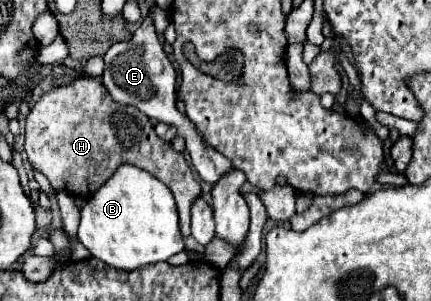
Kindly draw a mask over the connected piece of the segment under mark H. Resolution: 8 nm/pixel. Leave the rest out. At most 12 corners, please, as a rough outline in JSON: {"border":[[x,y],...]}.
{"border":[[97,78],[45,92],[25,152],[83,200],[121,164],[169,186],[181,234],[201,196],[183,154]]}

